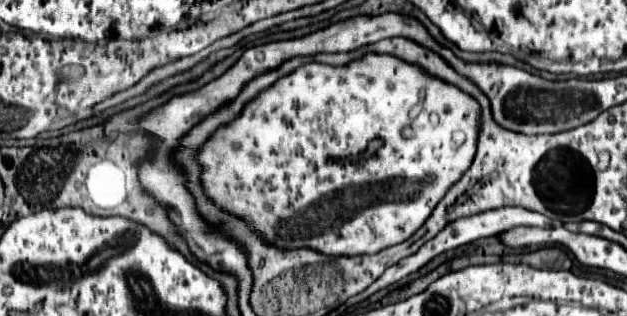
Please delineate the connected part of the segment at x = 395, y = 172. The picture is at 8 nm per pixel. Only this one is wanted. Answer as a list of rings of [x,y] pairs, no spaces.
[[[366,54],[360,60],[354,60],[346,66],[328,66],[310,62],[300,66],[288,76],[282,76],[274,86],[260,92],[250,100],[244,110],[228,124],[212,132],[210,140],[202,146],[196,160],[202,168],[202,184],[210,200],[214,200],[222,210],[232,212],[240,218],[252,218],[250,228],[260,236],[260,240],[278,250],[292,248],[312,248],[326,256],[360,256],[376,254],[388,246],[408,240],[432,214],[438,202],[444,198],[448,188],[464,176],[476,156],[476,136],[480,134],[480,104],[470,94],[460,88],[442,82],[424,68],[408,64],[392,54]]]

